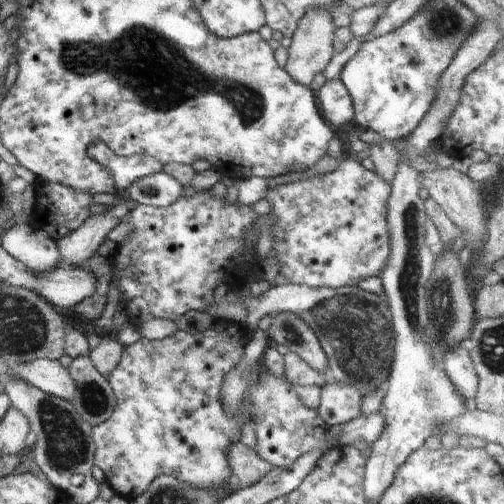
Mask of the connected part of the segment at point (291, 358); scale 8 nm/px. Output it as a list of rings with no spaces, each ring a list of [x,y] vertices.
[[[292,351],[288,352],[283,357],[285,362],[285,376],[287,380],[292,383],[323,387],[327,384],[327,378],[331,377],[329,365],[322,372],[318,372]]]

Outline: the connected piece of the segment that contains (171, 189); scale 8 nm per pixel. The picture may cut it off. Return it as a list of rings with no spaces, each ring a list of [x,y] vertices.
[[[163,170],[130,184],[126,195],[140,205],[165,207],[181,195],[183,186]]]

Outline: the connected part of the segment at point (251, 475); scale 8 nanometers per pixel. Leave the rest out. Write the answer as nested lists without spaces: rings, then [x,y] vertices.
[[[242,441],[232,443],[227,450],[228,464],[231,474],[238,484],[238,488],[244,488],[260,480],[262,475],[270,472],[271,464],[263,461],[256,450],[248,448]]]

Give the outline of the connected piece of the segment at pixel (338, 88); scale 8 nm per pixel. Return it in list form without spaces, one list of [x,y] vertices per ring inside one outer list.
[[[328,79],[321,86],[316,103],[322,115],[332,126],[340,128],[353,122],[354,107],[348,89],[340,79]]]

